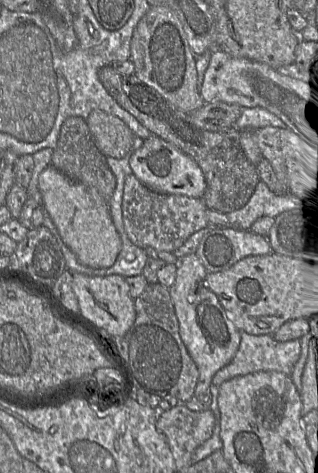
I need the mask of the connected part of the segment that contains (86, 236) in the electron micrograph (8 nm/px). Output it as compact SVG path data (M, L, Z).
M52 165L39 175L38 187L44 211L77 260L90 268L111 267L122 249L122 241L113 224L108 202L98 191L69 179Z

